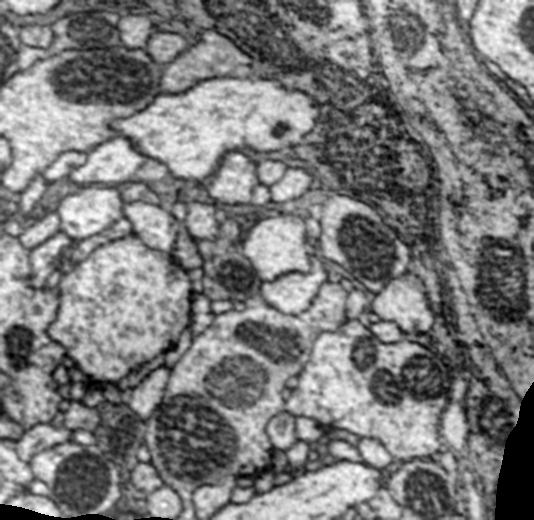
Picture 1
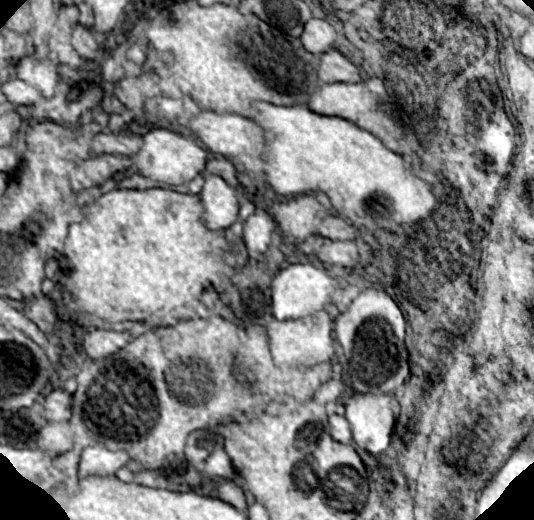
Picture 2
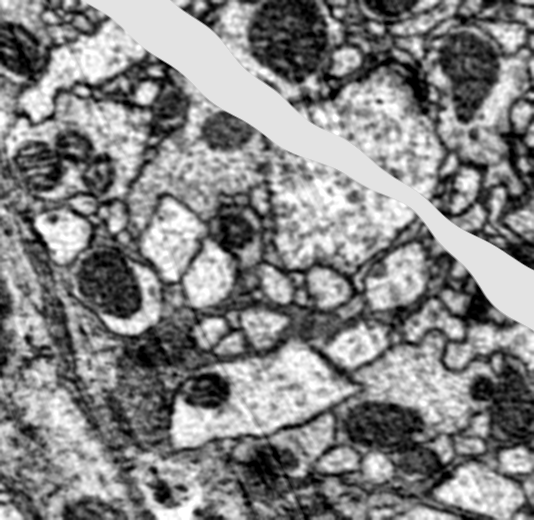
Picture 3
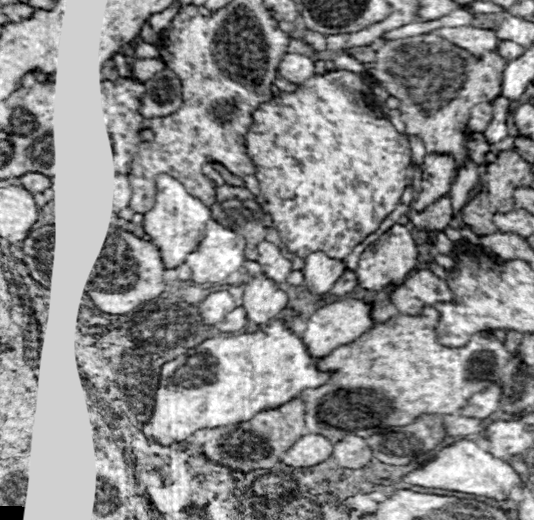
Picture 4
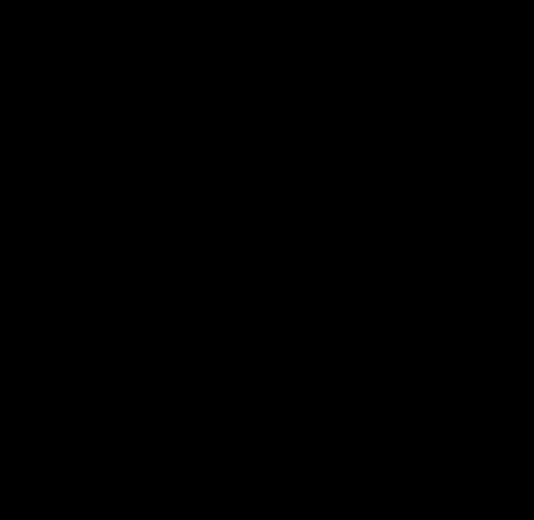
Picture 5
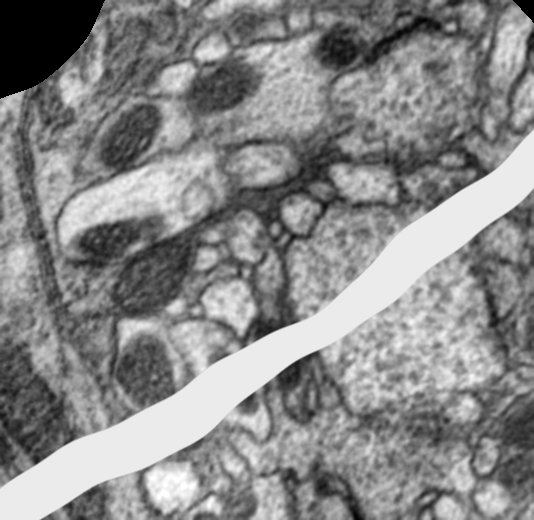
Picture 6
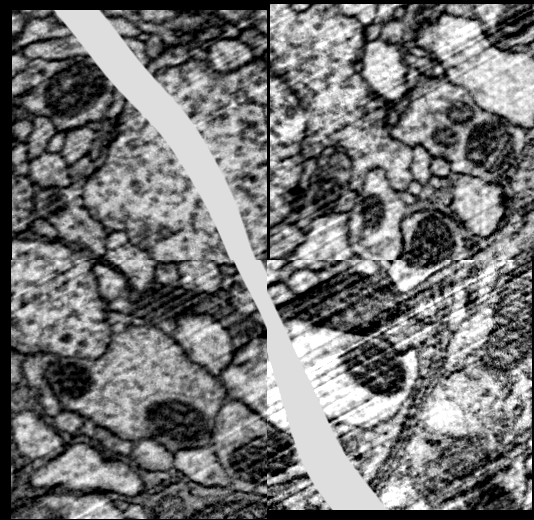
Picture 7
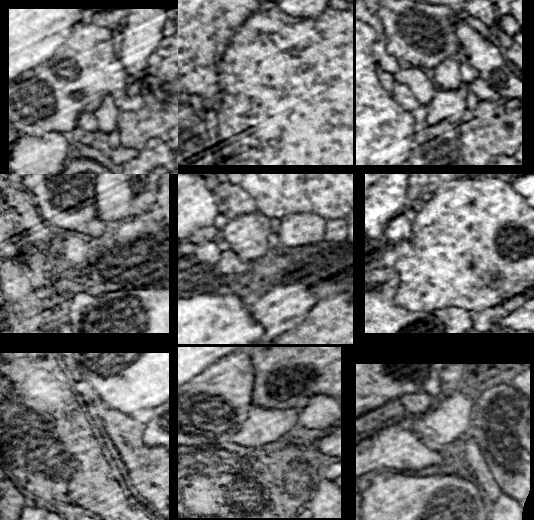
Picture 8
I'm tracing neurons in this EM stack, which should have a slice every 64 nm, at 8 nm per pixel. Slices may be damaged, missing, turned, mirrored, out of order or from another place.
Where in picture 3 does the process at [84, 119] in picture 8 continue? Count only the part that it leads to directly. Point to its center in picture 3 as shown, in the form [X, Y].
[86, 205]

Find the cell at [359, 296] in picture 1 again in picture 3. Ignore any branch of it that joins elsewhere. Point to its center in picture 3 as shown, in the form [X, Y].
[117, 222]

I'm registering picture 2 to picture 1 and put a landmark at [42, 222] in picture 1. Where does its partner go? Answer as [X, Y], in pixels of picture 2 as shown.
[129, 135]

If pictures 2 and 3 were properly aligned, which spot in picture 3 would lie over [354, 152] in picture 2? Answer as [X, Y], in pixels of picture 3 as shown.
[269, 410]

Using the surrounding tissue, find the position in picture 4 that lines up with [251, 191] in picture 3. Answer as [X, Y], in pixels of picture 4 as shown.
[253, 178]

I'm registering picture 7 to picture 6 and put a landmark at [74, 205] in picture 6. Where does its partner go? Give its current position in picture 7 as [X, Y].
[368, 419]

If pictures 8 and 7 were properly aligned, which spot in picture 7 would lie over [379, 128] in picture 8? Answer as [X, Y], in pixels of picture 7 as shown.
[113, 184]

